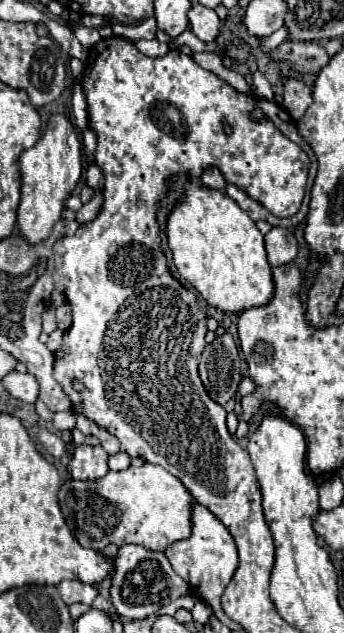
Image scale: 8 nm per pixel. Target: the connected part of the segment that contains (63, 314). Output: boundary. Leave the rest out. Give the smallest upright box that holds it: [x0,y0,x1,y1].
[56,304,72,332]

